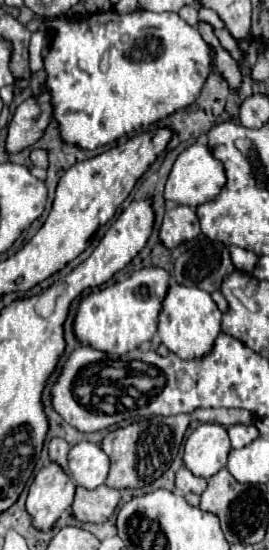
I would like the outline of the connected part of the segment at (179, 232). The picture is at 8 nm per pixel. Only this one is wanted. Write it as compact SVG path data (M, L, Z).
M176 206L166 210L158 238L166 248L176 248L200 234L198 216L190 206Z

